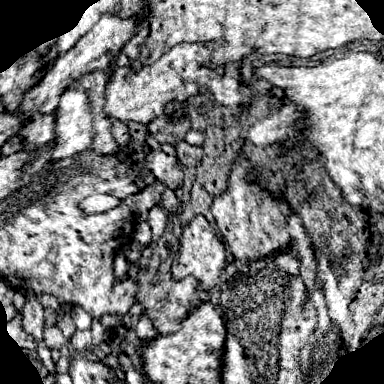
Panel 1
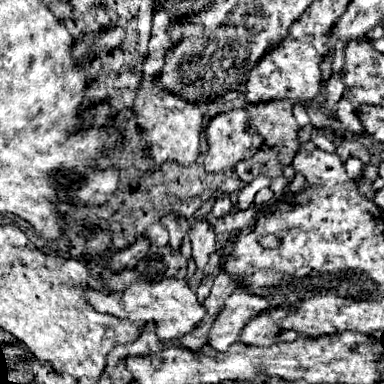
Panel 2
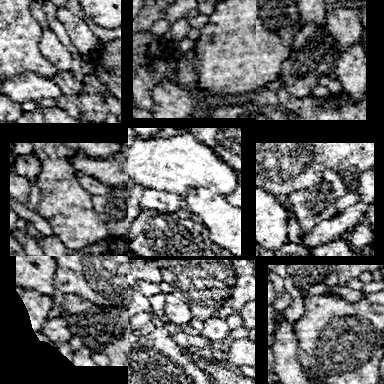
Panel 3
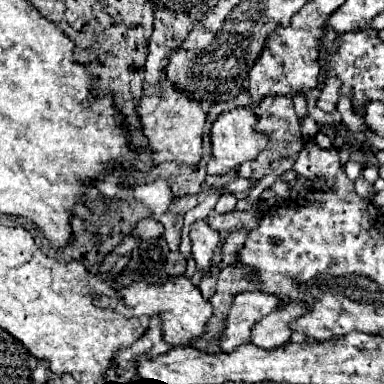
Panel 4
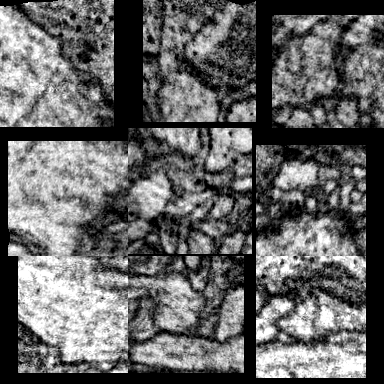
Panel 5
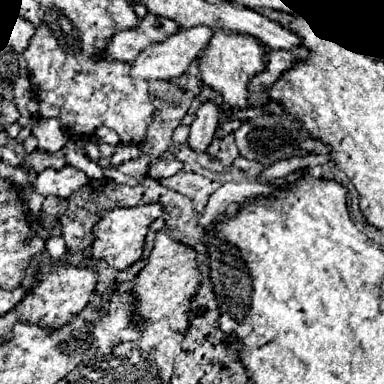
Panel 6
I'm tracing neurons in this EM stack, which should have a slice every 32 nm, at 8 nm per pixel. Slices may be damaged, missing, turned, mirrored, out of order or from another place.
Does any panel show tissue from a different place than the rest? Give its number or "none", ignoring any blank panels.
3

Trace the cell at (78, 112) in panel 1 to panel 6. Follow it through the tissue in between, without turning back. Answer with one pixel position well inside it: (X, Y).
(170, 58)

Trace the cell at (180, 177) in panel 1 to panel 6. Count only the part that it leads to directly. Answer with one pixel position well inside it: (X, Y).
(199, 139)

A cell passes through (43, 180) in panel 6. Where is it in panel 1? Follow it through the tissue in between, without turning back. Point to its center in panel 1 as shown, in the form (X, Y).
(10, 213)

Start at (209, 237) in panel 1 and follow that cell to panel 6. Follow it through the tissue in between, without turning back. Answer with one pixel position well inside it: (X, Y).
(120, 233)

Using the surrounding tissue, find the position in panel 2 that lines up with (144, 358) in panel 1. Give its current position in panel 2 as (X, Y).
(315, 99)

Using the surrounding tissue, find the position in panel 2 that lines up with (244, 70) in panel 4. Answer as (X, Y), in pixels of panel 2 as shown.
(242, 71)

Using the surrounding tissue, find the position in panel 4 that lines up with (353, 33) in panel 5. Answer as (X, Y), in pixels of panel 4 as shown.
(331, 23)

